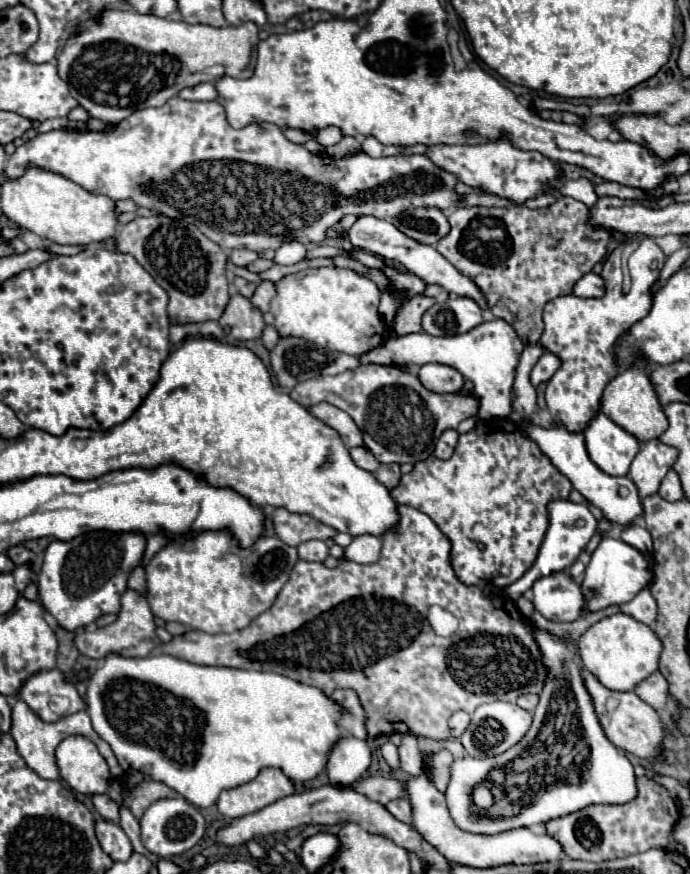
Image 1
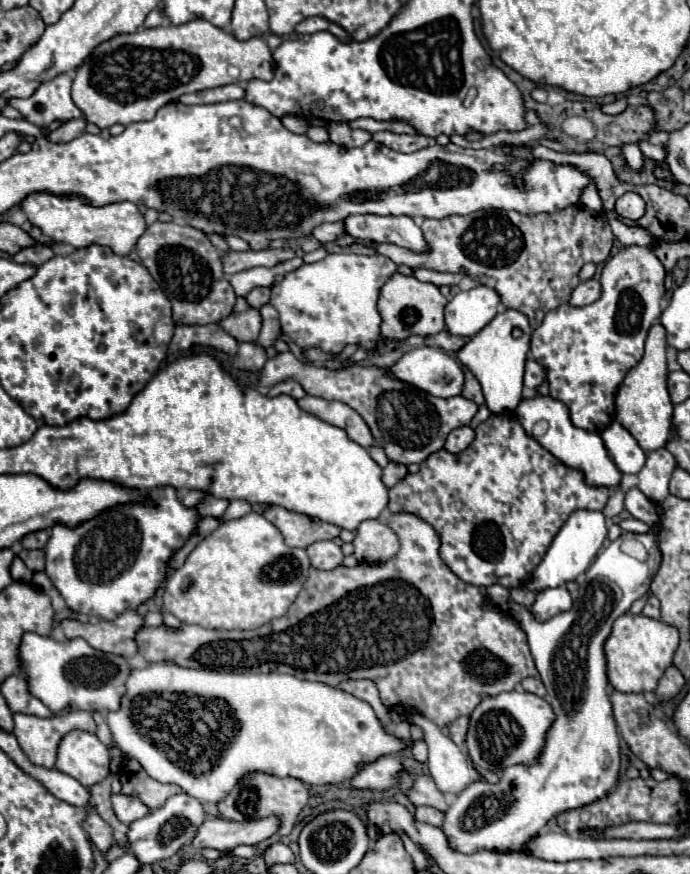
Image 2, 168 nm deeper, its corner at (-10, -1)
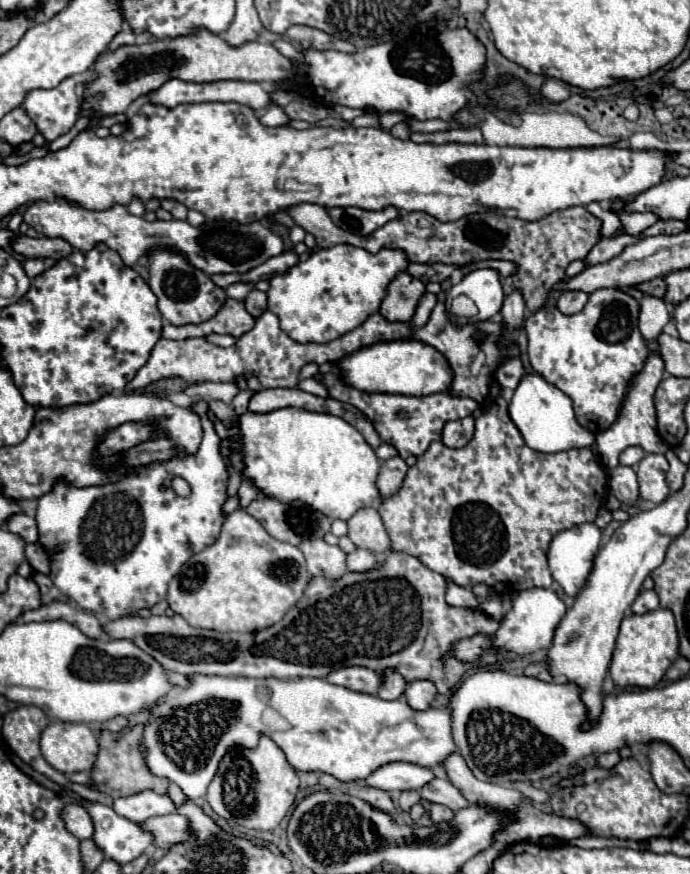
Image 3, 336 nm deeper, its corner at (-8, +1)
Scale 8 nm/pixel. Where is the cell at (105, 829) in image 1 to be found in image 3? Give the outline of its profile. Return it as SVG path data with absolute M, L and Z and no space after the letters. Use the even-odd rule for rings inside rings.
M66 804L62 818L66 822L66 828L78 838L78 840L88 840L94 836L94 822L90 818L90 814L78 806L78 804Z

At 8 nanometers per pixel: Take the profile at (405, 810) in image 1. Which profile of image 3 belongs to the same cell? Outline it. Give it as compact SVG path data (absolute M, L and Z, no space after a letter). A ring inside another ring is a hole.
M432 804L432 806L430 806L430 818L432 818L434 824L446 822L446 820L450 820L452 816L454 816L454 812L452 812L450 808L442 806L442 804Z

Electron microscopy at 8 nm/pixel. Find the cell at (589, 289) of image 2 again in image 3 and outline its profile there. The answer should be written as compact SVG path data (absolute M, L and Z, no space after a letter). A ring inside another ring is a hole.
M568 290L568 292L562 292L562 296L558 300L558 308L564 314L574 314L574 312L580 312L586 302L588 302L588 294L586 292L582 292L582 290Z

